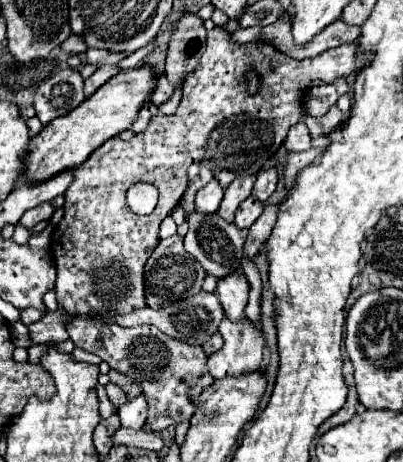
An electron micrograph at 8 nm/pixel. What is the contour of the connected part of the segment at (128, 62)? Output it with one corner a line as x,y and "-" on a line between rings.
148,43
146,47
142,47
142,49
134,51
132,55
124,57
124,59
118,63
118,67
120,67
120,69
136,69
136,67
142,65
142,61
146,59
146,55
148,55
150,51
154,51
154,43

